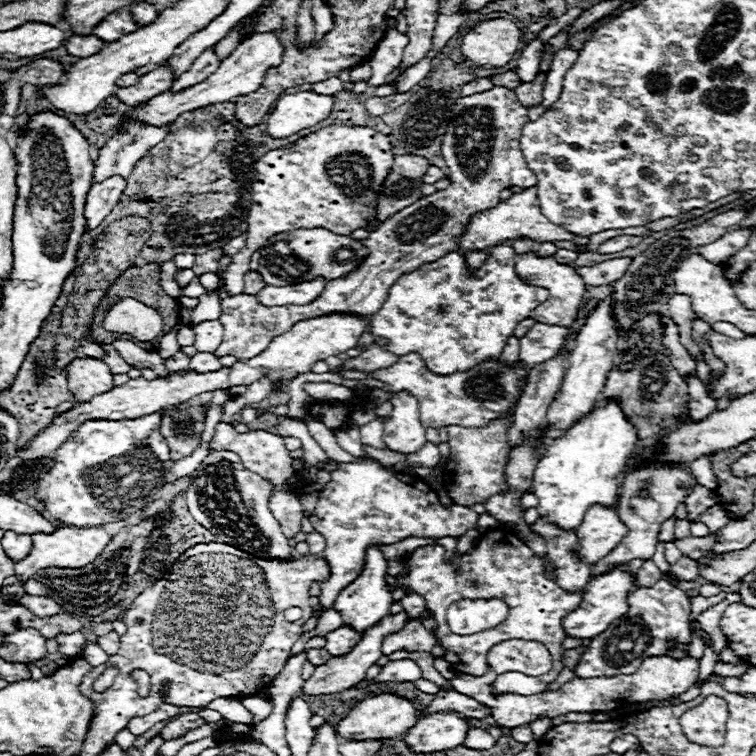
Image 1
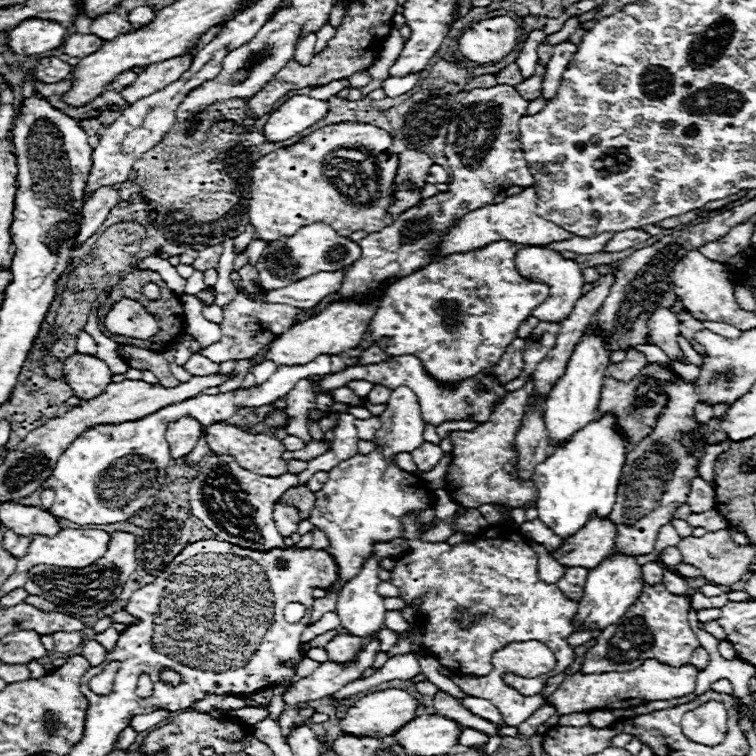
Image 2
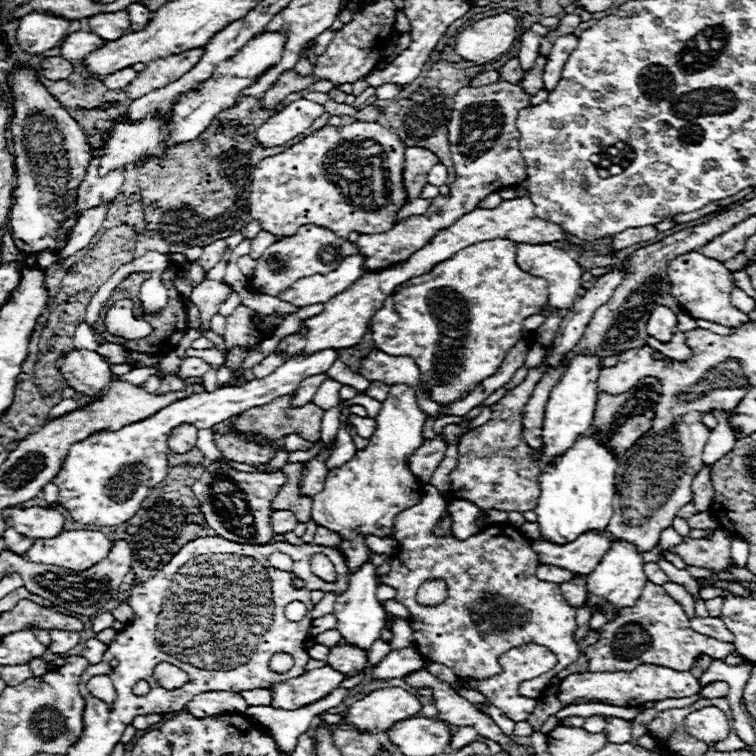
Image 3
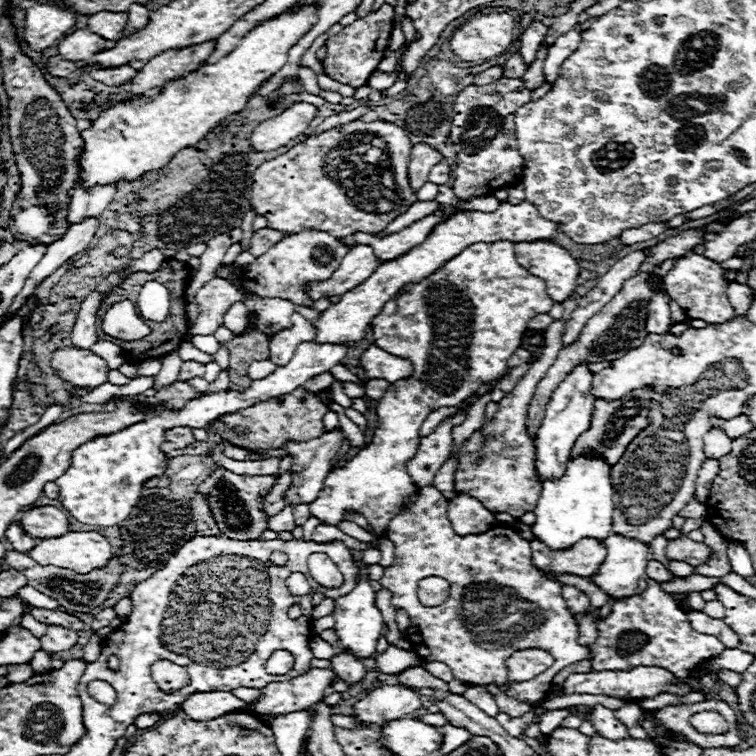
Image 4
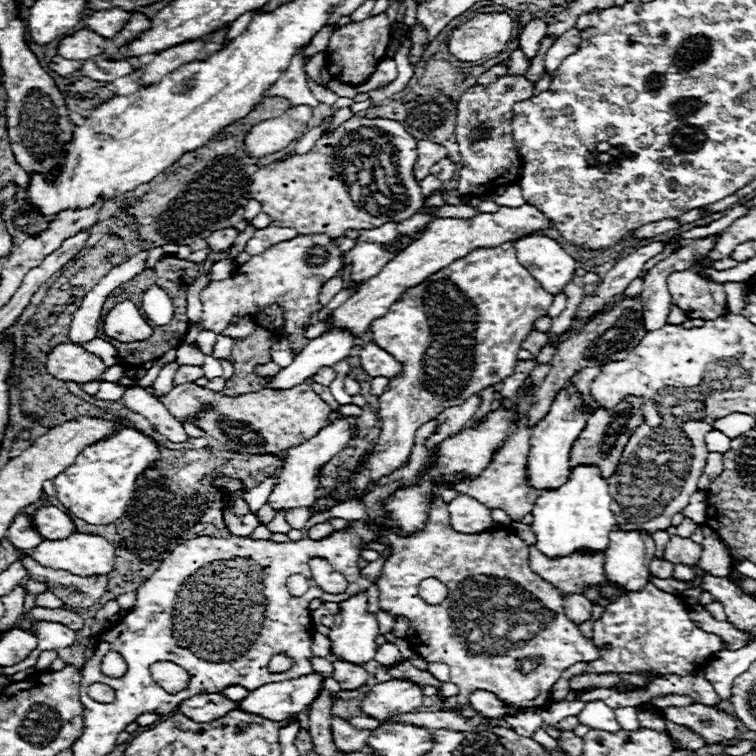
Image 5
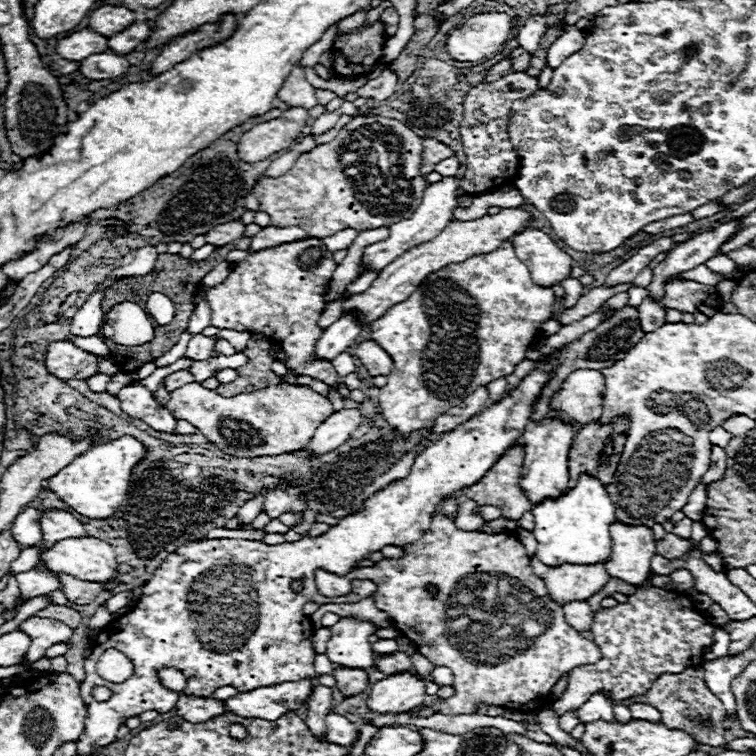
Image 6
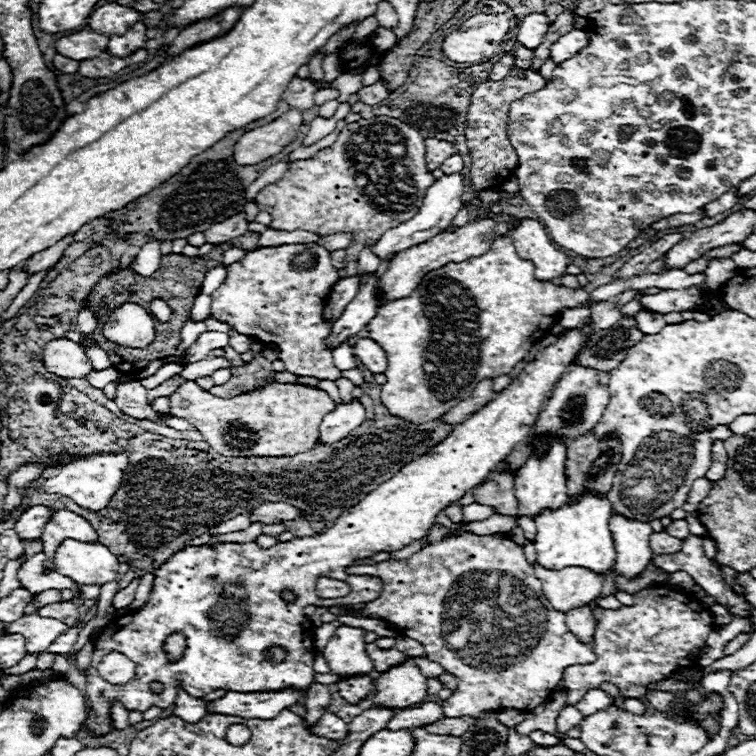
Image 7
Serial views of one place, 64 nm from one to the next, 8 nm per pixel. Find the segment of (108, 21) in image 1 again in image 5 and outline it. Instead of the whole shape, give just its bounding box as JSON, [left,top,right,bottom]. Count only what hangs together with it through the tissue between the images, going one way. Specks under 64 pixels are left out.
[86,8,132,38]

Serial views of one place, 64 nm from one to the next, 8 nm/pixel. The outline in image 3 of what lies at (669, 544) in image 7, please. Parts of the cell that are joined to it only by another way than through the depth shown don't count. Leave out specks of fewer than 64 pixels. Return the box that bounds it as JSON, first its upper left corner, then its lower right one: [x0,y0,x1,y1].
[668,528,734,576]

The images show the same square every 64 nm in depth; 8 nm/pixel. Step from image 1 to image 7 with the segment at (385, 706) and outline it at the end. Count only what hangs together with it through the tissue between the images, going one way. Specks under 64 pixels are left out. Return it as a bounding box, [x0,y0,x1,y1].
[374,656,428,708]

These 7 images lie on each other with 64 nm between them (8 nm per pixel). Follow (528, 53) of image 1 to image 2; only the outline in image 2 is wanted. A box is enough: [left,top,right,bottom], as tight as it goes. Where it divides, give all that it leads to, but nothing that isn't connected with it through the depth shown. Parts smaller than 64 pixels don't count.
[516,30,546,78]

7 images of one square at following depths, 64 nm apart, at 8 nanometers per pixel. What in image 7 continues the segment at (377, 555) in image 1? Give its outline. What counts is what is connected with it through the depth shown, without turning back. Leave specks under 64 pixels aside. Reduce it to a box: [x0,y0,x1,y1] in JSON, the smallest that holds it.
[322,626,374,678]

